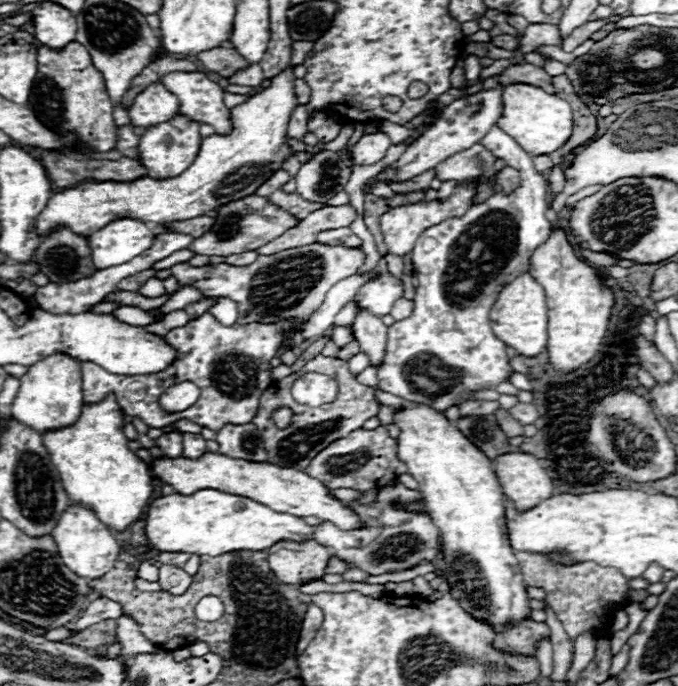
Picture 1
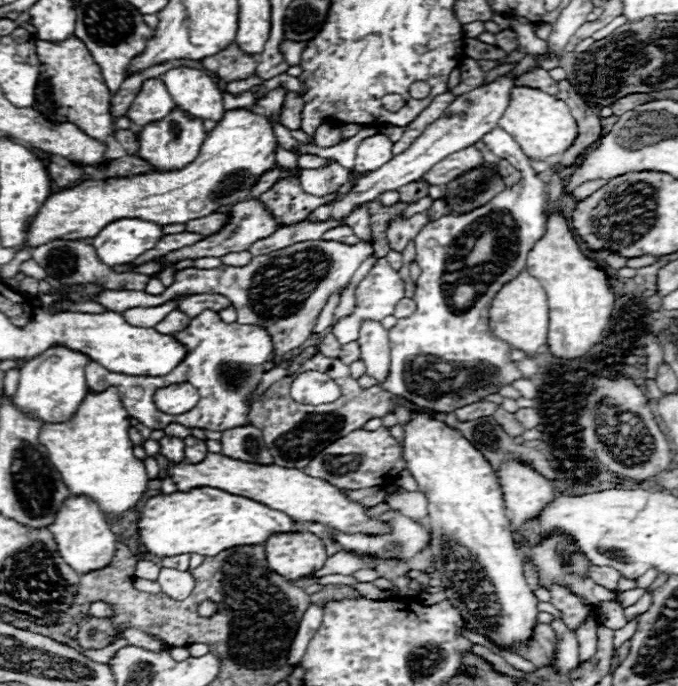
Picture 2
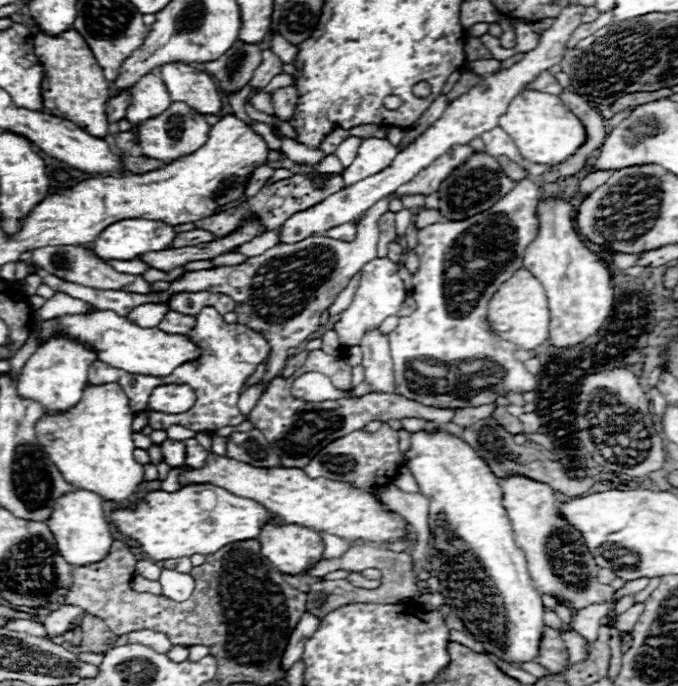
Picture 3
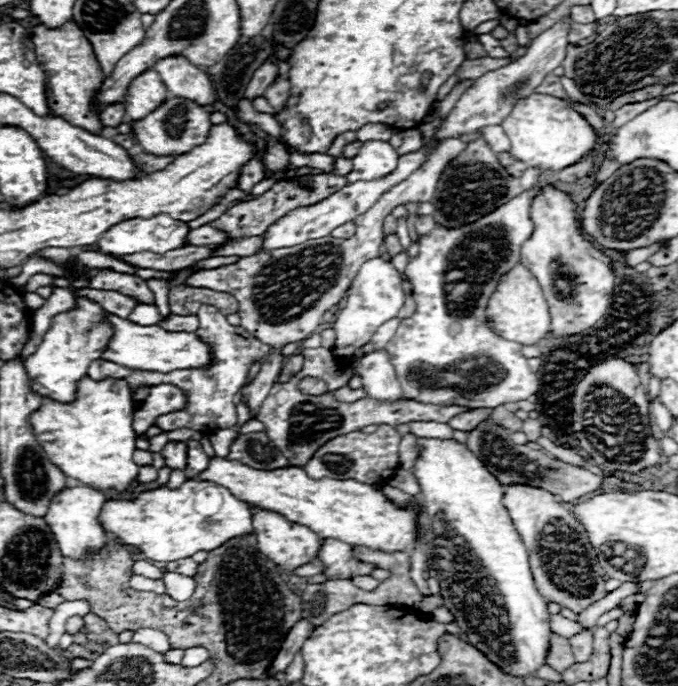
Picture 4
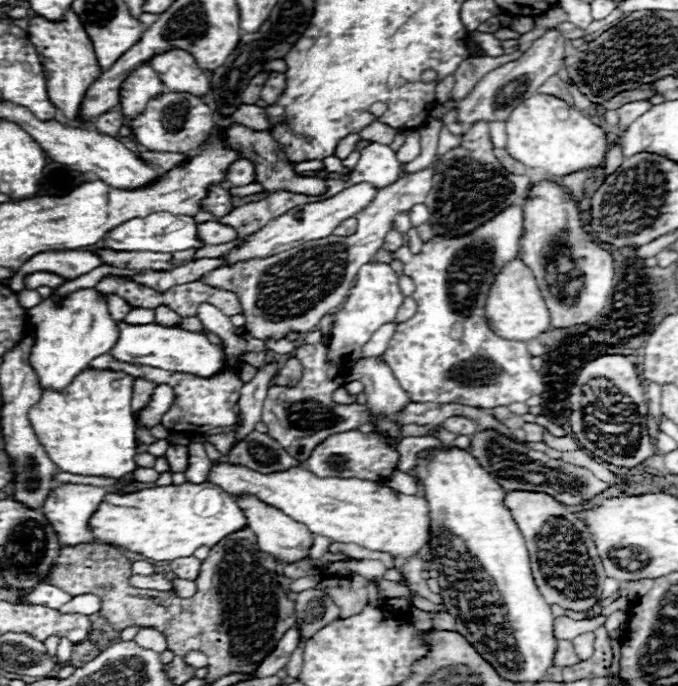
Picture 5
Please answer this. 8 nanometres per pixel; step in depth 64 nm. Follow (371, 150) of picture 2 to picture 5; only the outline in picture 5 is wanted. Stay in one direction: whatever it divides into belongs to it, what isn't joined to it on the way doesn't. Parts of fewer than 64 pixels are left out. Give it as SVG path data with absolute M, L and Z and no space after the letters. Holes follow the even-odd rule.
M372 142L370 146L362 148L360 152L362 152L362 156L360 156L356 168L348 174L352 184L370 182L374 188L382 190L382 188L392 186L402 176L400 162L396 158L396 152L390 146Z

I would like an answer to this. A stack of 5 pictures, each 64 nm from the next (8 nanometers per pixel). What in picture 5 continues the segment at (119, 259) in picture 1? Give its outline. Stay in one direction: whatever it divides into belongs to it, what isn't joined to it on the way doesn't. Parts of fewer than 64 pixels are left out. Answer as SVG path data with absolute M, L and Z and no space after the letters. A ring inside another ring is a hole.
M154 212L146 218L134 218L130 222L112 228L104 236L104 246L110 250L124 250L124 252L182 252L190 248L202 248L204 242L198 238L198 224L192 216L174 216L170 212Z

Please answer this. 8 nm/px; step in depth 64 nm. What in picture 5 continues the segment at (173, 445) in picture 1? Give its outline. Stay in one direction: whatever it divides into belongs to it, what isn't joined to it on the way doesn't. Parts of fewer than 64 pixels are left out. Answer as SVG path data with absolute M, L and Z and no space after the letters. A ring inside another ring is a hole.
M168 446L166 456L172 472L184 472L188 468L188 448L186 446Z

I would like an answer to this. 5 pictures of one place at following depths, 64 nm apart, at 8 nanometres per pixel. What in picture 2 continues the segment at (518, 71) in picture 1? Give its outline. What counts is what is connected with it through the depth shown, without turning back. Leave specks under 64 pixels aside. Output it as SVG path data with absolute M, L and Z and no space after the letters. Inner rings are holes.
M534 68L522 78L518 78L518 86L528 86L528 88L538 88L548 94L558 94L558 82L550 78L550 74L542 68Z

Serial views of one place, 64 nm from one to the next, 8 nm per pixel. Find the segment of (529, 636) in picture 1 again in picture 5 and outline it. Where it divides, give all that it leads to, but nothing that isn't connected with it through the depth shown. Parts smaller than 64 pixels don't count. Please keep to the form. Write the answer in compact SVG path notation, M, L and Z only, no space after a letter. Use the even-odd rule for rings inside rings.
M560 640L560 642L558 642L556 656L554 656L554 664L578 664L578 662L580 662L580 658L578 658L578 654L574 652L572 642Z

